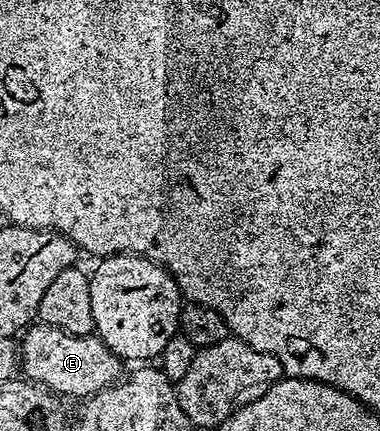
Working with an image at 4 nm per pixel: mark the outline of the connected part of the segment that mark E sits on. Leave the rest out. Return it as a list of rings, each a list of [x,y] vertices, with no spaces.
[[[30,327],[24,333],[25,341],[21,340],[19,344],[19,368],[24,379],[40,384],[62,397],[81,396],[80,398],[93,396],[122,379],[122,360],[95,334],[72,336],[58,328],[37,327]]]

